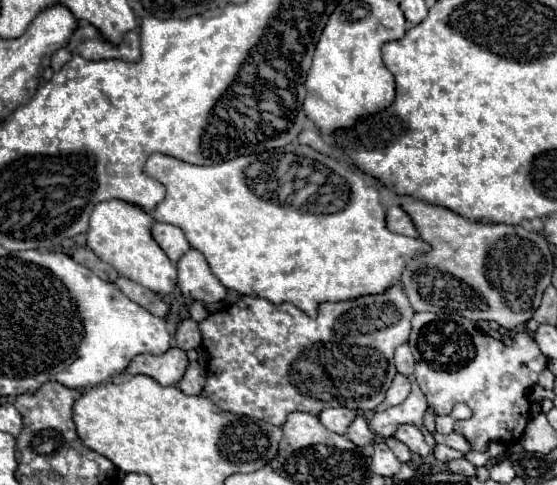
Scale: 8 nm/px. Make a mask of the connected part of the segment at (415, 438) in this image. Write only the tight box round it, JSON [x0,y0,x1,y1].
[394,425,432,457]

